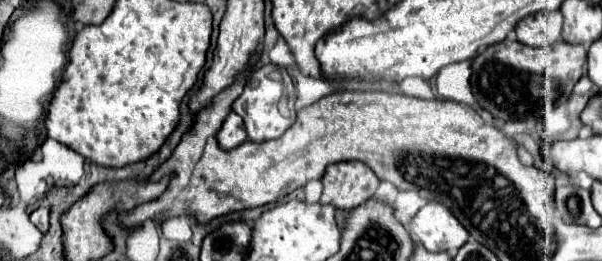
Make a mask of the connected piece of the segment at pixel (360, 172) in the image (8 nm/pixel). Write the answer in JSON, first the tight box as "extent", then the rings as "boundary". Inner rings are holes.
{"extent":[321,162,381,210],"boundary":[[[339,162],[327,168],[321,182],[321,204],[331,204],[339,210],[349,210],[369,200],[379,188],[381,180],[363,162]]]}

